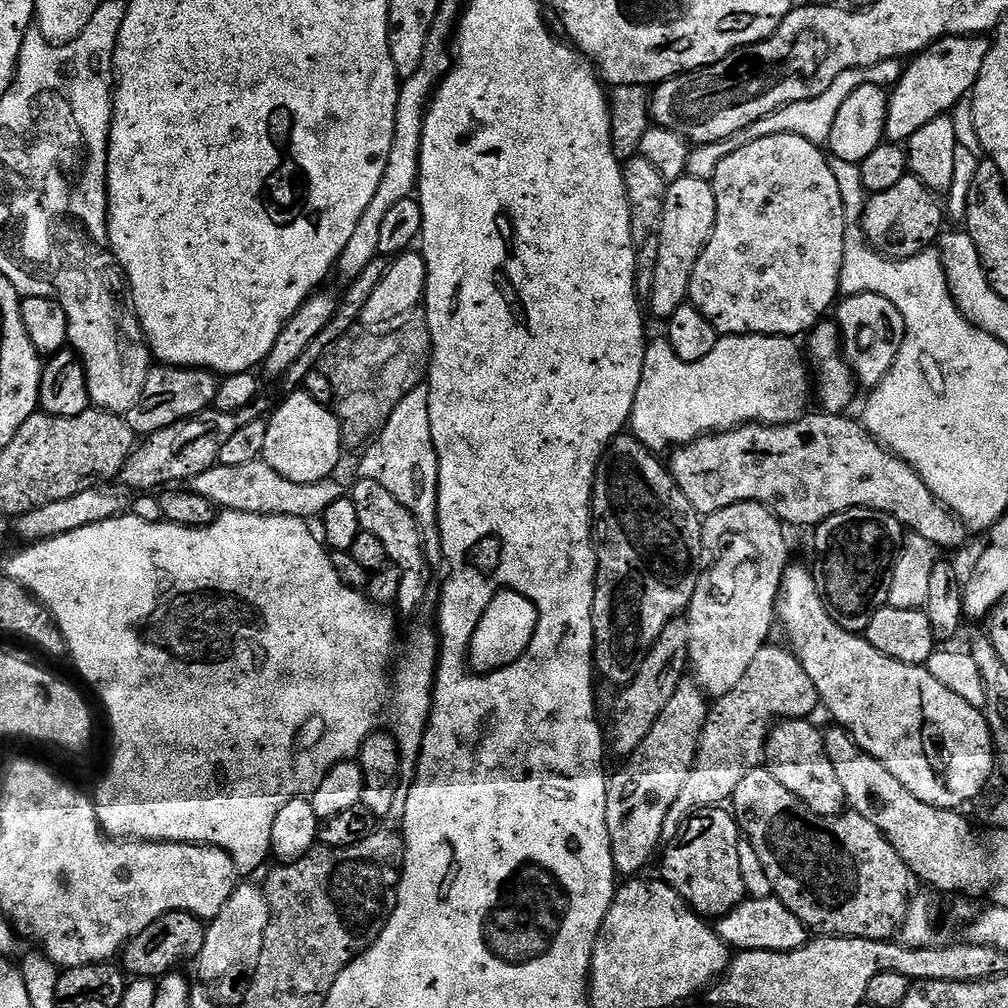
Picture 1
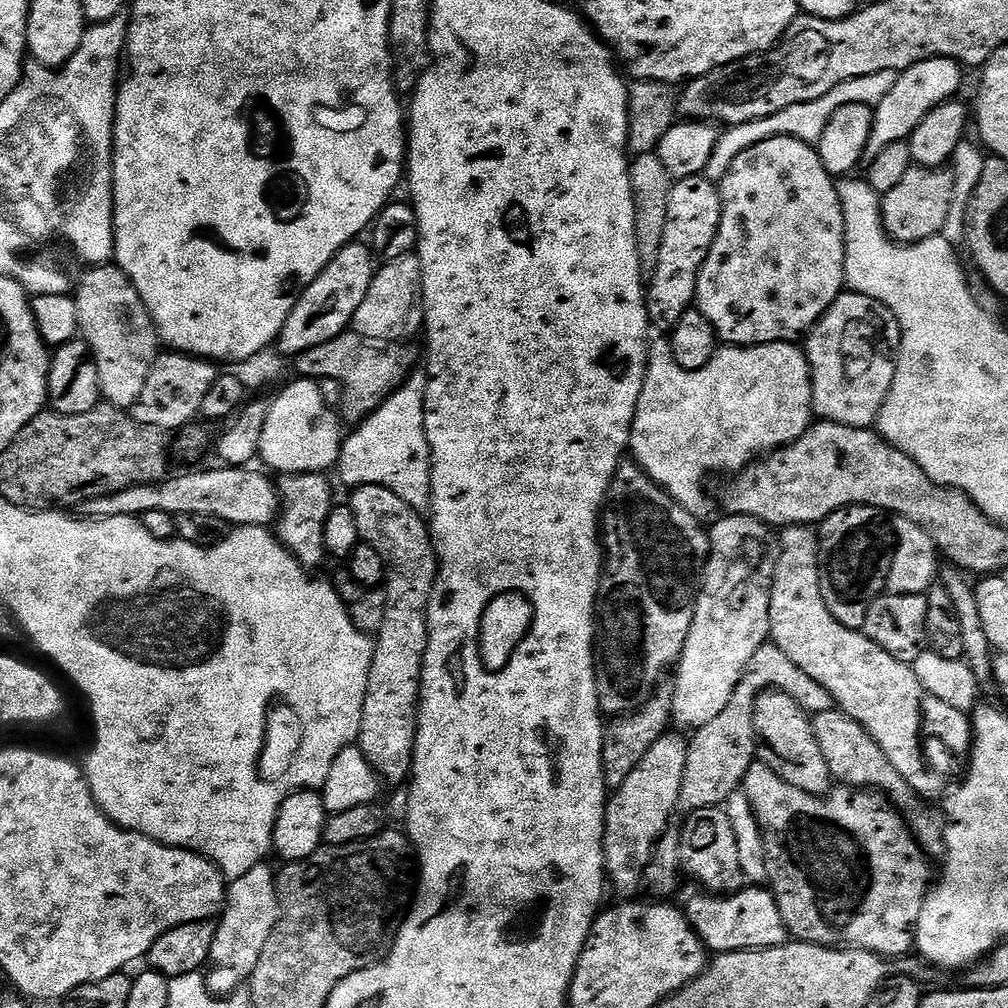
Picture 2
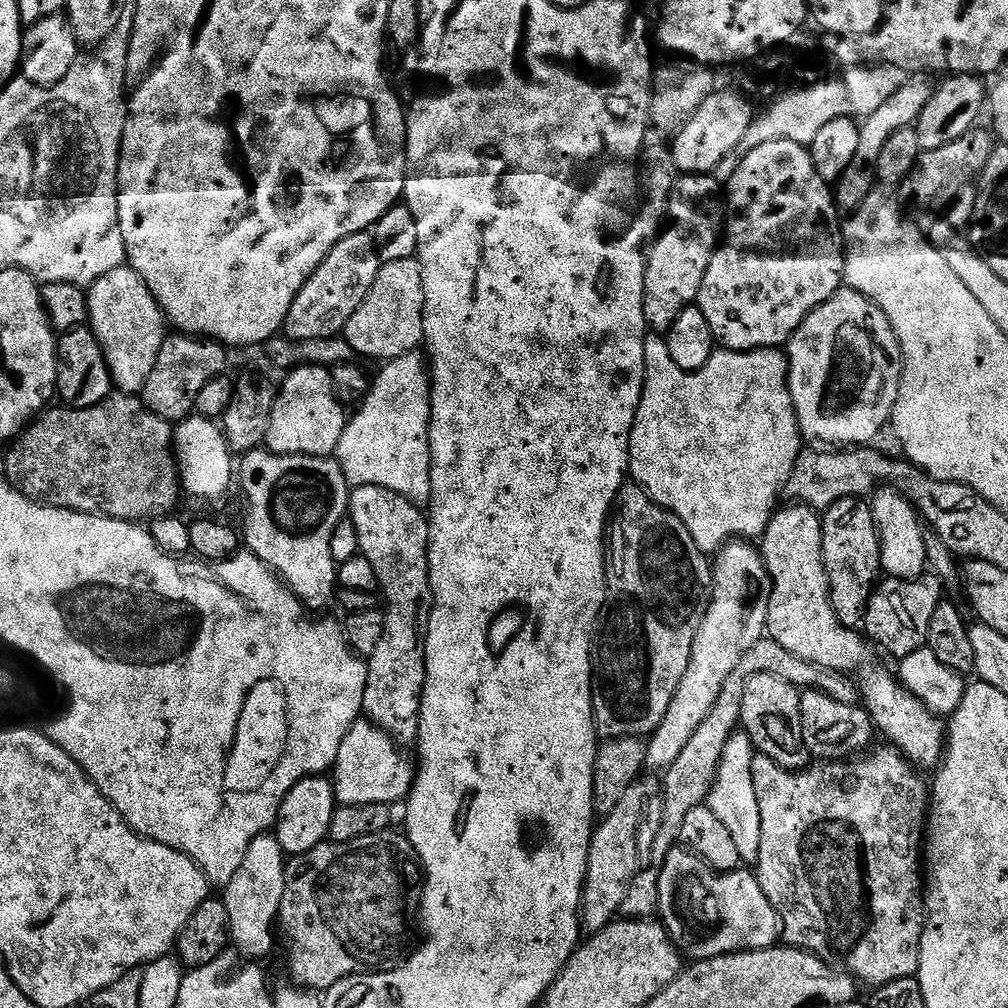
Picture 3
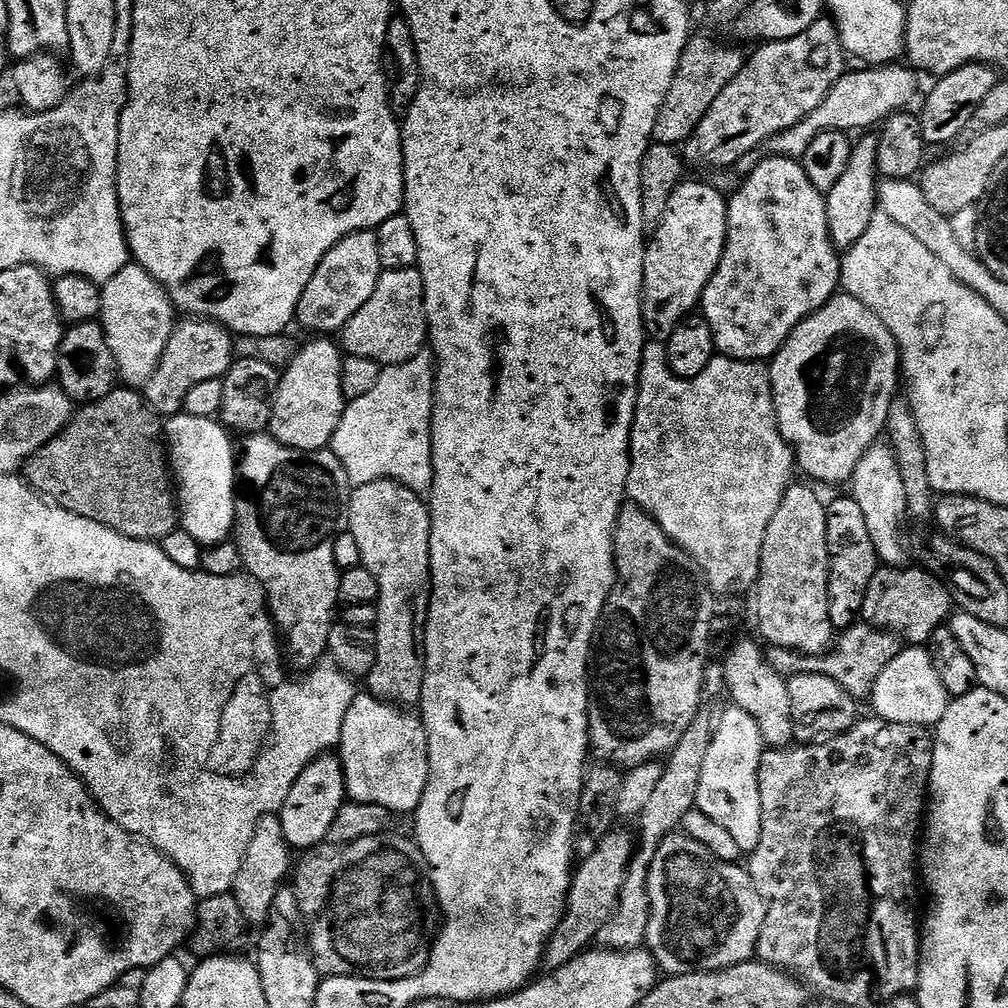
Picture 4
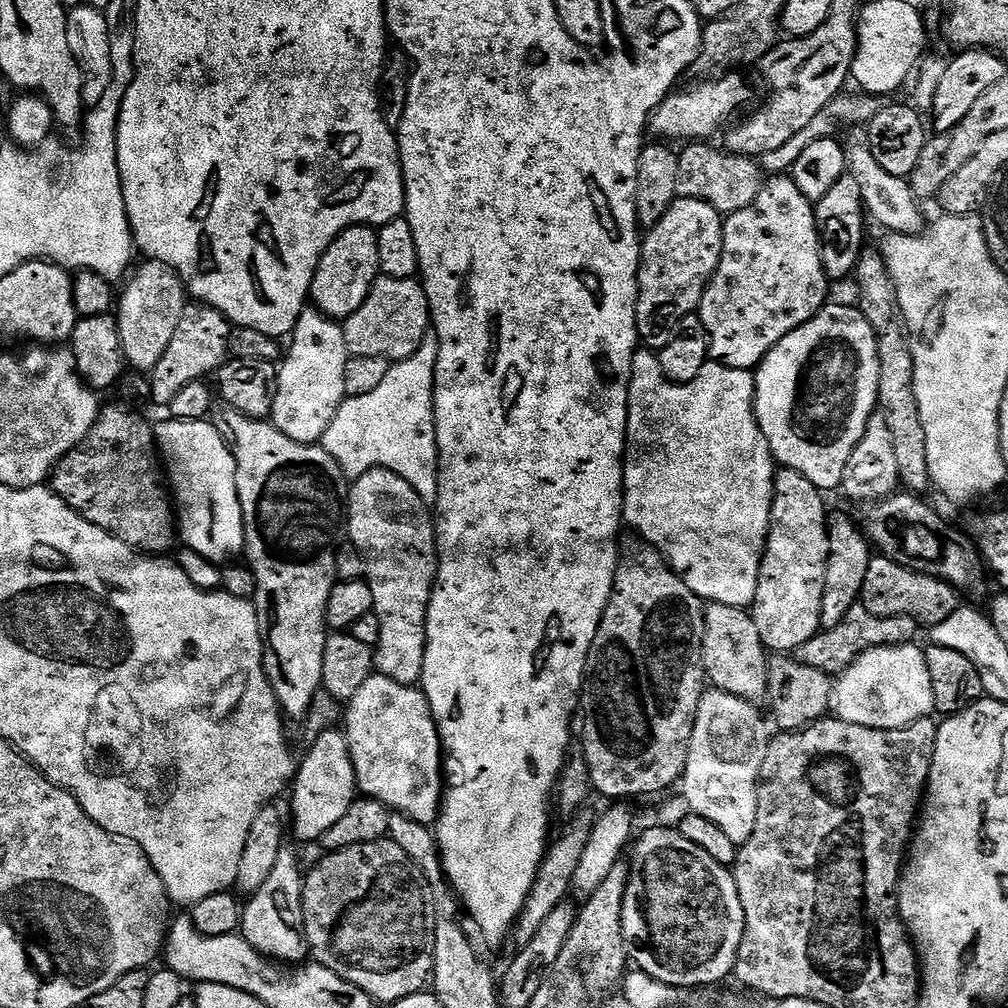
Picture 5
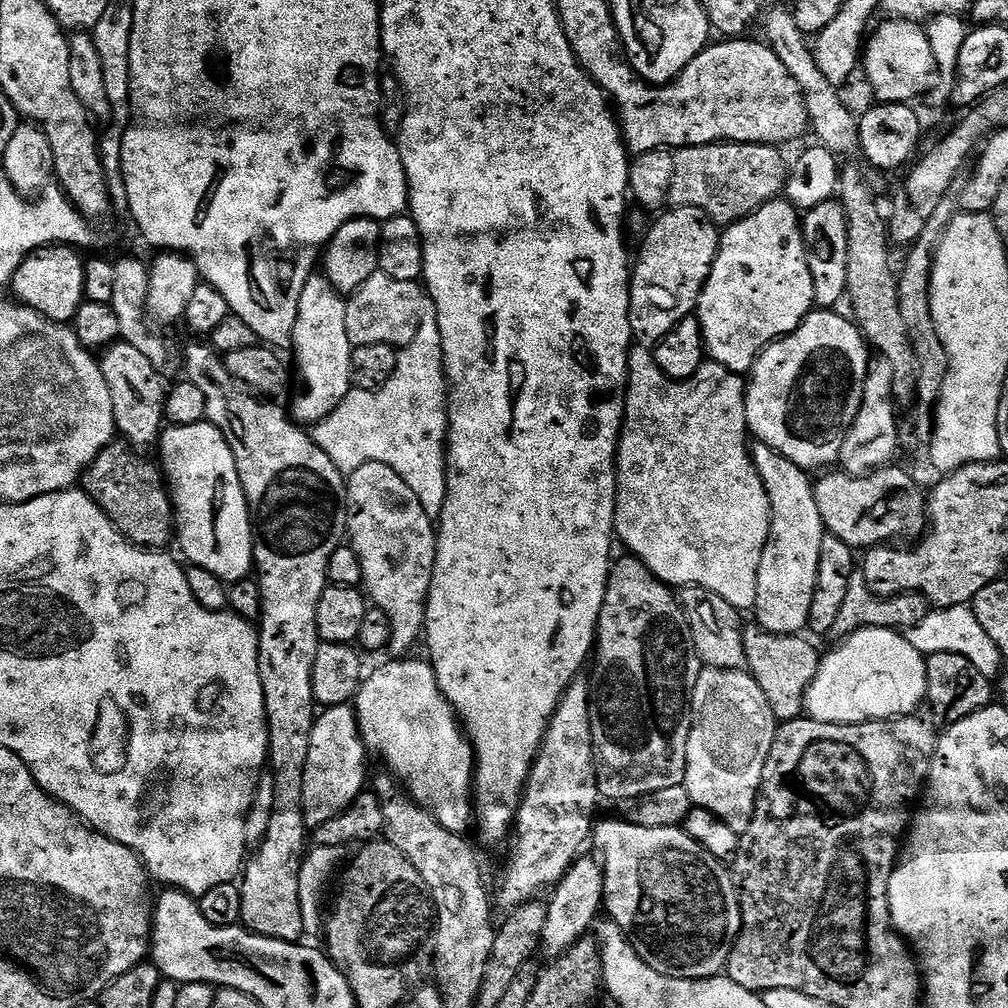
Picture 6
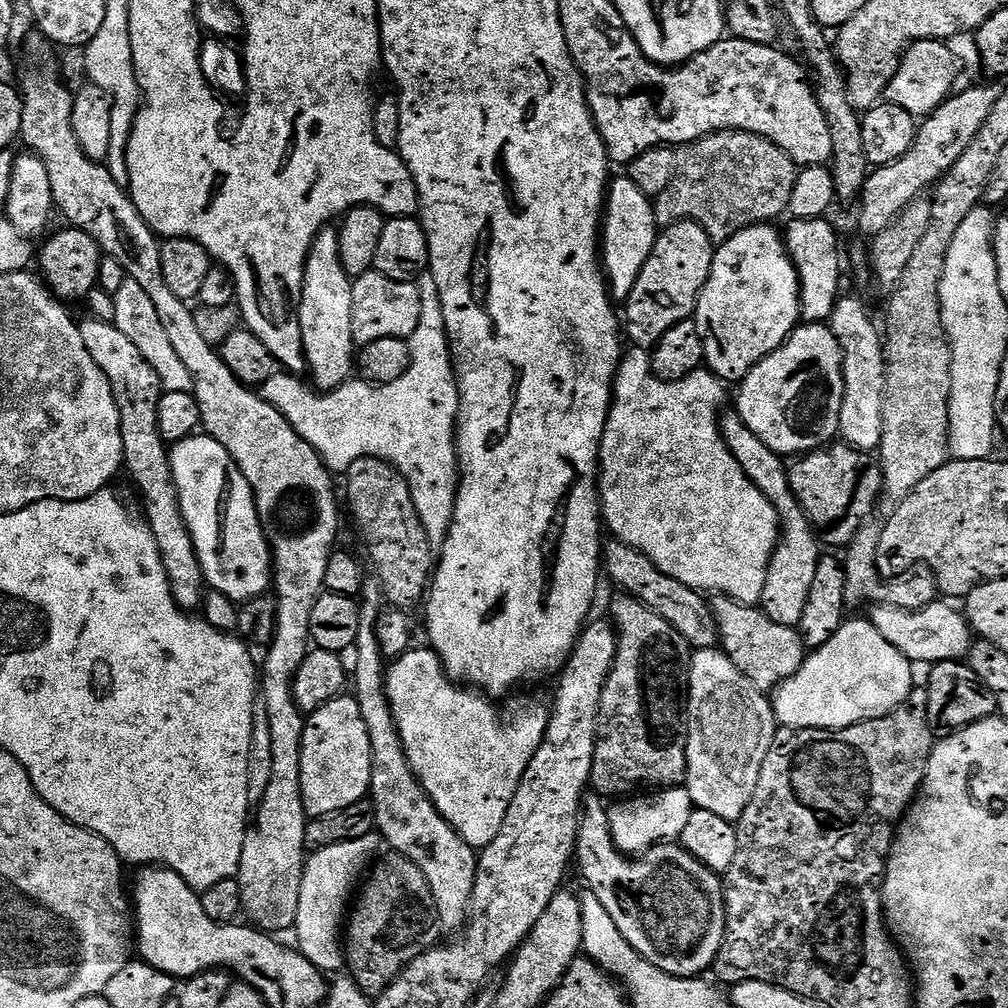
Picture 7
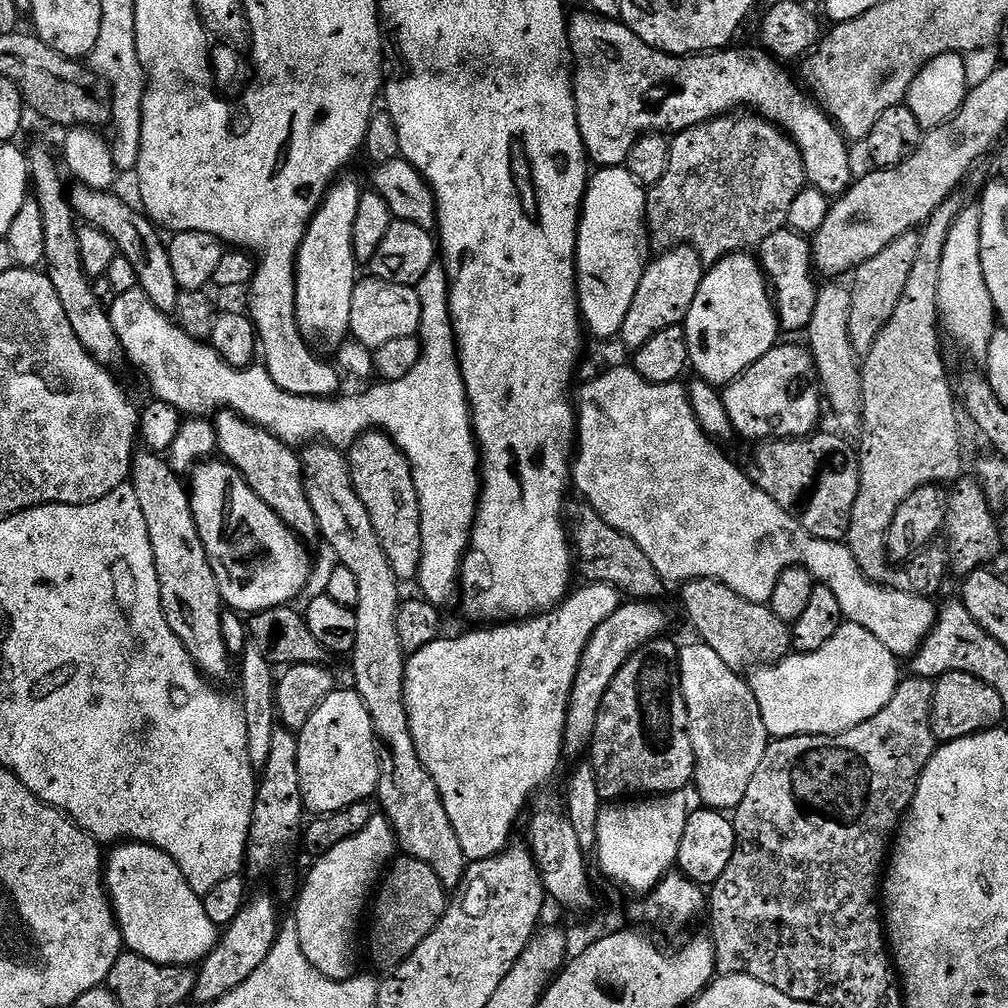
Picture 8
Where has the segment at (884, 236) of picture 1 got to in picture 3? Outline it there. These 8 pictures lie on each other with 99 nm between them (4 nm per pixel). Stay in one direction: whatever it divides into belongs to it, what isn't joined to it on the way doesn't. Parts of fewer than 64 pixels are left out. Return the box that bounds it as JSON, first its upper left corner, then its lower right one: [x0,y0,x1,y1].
[906,126,994,210]

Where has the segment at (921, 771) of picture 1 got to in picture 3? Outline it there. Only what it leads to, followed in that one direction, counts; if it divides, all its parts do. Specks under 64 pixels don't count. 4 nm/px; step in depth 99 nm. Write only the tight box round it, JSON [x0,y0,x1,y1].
[762,502,946,769]

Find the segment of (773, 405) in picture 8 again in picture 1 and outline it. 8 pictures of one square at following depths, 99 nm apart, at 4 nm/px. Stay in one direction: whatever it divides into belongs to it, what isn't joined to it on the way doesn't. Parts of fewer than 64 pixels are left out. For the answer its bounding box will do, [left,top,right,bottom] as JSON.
[835,292,904,390]

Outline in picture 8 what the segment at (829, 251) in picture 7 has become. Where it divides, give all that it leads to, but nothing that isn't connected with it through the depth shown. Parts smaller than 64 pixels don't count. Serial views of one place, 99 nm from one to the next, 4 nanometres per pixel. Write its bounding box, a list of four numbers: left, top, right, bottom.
[758,227,818,333]

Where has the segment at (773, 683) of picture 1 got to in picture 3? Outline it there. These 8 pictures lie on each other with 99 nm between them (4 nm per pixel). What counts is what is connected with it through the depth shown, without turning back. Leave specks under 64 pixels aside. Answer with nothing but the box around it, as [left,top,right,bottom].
[622,638,861,920]

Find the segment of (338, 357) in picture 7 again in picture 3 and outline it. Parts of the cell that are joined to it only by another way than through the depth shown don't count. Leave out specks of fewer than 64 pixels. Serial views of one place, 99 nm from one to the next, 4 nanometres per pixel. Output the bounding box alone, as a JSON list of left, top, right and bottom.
[264,364,346,456]

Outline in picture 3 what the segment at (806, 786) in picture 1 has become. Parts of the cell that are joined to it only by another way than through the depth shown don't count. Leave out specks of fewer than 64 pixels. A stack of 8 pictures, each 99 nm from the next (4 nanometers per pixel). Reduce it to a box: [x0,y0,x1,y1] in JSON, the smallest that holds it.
[740,672,810,772]

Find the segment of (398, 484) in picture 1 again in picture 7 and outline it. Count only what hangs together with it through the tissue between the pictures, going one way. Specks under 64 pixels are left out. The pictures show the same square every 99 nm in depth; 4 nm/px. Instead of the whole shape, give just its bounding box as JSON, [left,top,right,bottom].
[262,274,460,546]

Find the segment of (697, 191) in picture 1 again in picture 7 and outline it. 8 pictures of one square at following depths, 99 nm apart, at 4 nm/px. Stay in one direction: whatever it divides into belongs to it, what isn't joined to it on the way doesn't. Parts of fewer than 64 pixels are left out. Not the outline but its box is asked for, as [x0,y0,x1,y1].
[622,220,713,348]

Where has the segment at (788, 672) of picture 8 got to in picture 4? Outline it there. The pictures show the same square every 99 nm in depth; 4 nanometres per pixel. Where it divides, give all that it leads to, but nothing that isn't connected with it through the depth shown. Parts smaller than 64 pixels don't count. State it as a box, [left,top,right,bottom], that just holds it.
[870,646,950,726]

